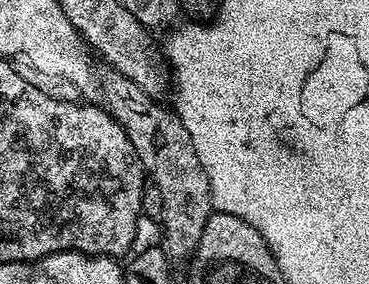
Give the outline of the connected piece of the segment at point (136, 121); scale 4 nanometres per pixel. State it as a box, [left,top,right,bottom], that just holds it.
[99,70,215,266]

